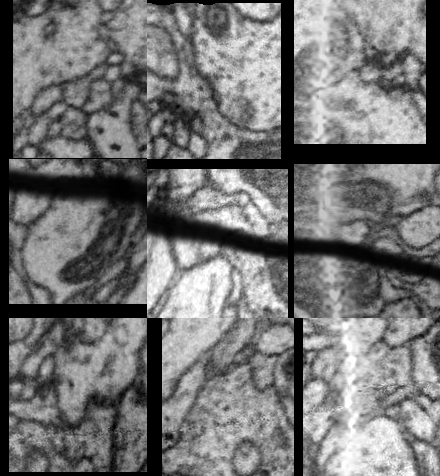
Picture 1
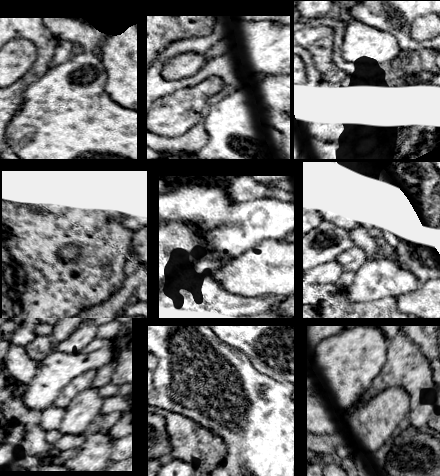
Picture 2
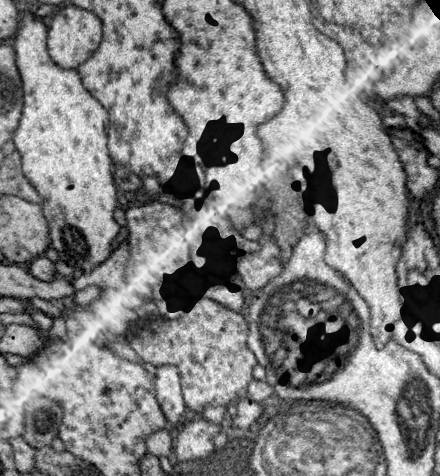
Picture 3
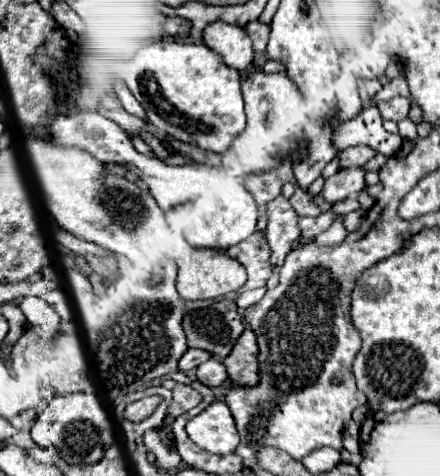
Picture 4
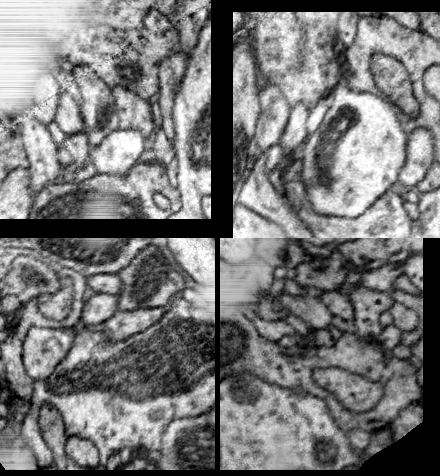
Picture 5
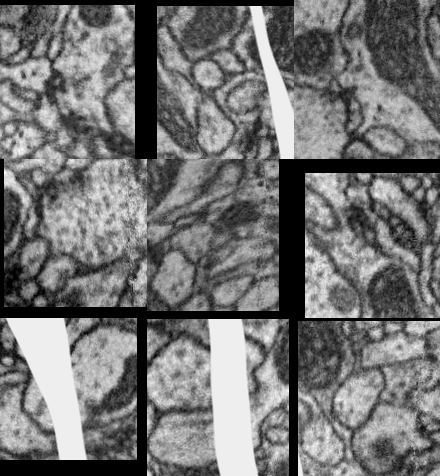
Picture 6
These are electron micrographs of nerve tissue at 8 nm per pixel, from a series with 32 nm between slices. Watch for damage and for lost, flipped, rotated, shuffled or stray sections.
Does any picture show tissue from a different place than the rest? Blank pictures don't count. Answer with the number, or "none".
3

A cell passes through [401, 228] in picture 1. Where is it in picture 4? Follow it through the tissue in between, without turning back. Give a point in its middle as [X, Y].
[212, 428]

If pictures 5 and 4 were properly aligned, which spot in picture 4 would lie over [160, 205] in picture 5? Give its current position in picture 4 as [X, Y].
[159, 286]

